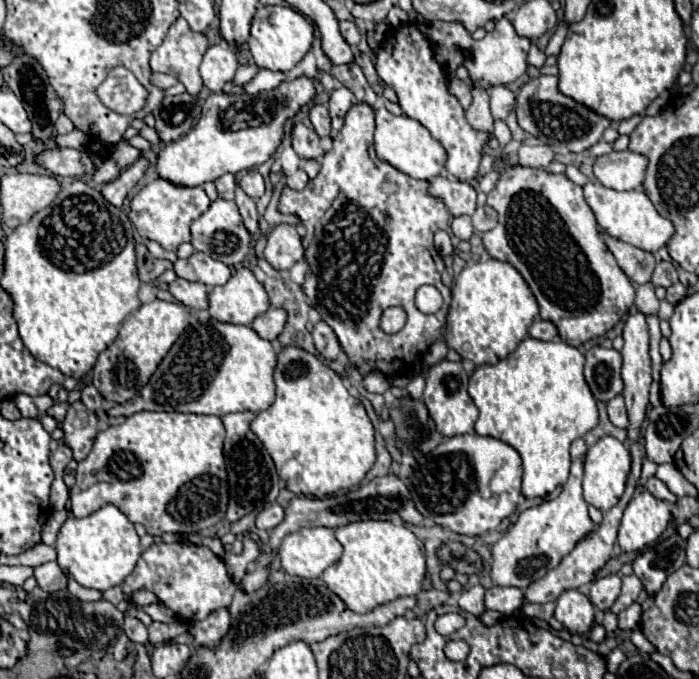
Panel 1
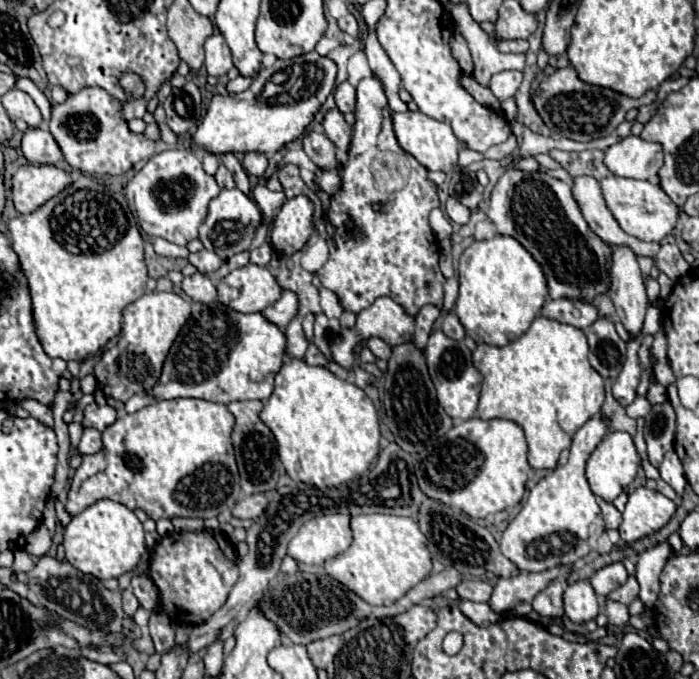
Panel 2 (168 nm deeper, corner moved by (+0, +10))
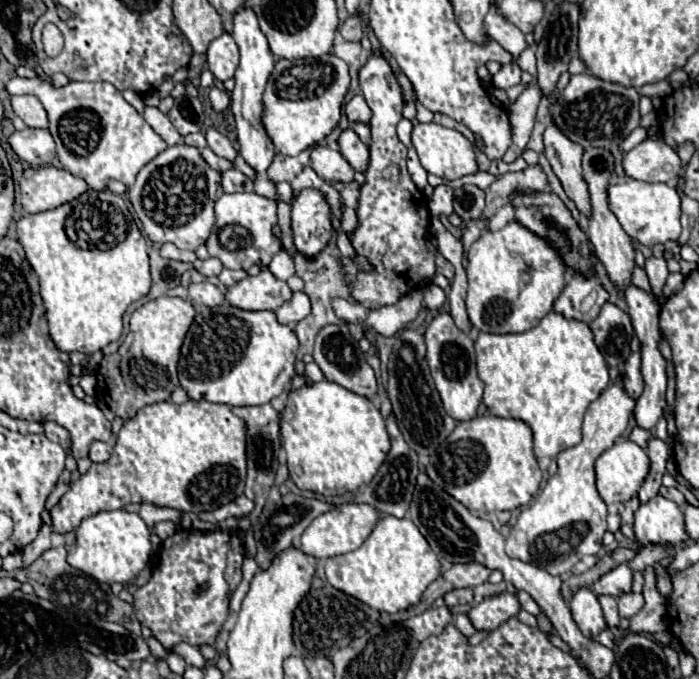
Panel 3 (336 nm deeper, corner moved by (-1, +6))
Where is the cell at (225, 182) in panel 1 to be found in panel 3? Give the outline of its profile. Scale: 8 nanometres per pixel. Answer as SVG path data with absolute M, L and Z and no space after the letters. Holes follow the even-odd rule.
M230 168L222 172L222 188L224 192L252 192L254 184L246 174L236 168Z

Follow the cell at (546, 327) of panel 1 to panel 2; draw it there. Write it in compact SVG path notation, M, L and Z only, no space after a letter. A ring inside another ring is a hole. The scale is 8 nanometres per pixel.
M547 300L541 308L541 316L555 322L575 326L579 330L589 328L597 320L597 308L593 304L573 302L573 300Z

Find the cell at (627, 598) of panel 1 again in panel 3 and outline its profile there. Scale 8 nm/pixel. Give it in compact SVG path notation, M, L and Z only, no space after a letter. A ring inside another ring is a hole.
M622 594L618 598L618 610L622 618L632 618L640 608L644 606L644 596L642 594Z

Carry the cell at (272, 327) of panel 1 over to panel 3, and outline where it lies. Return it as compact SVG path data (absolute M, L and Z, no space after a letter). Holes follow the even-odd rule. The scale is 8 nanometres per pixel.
M294 292L292 300L284 302L278 310L278 322L286 326L296 326L300 320L304 320L310 314L310 298L304 292Z

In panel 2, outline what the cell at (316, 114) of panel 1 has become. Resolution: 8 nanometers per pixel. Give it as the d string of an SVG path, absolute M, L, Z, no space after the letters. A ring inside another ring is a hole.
M331 108L323 116L323 130L327 138L341 150L347 150L351 140L351 126L345 122L343 114L337 108Z

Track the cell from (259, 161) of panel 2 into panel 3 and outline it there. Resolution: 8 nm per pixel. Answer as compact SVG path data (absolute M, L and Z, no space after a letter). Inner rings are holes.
M240 8L234 14L234 30L232 36L240 48L240 64L236 68L234 80L236 86L232 90L232 112L234 112L234 120L236 120L236 134L238 134L238 142L240 142L240 152L244 156L244 160L258 172L258 174L266 174L268 166L272 164L274 156L276 156L276 148L272 146L272 140L268 138L266 130L264 130L264 102L262 102L262 94L266 88L266 82L274 70L274 54L268 46L266 36L262 34L258 20L254 16L254 12L250 8Z

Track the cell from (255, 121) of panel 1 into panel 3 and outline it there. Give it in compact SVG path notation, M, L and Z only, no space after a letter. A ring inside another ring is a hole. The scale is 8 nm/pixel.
M334 54L314 60L280 60L264 92L264 126L278 152L296 156L324 140L340 122L344 96L350 88L348 64Z

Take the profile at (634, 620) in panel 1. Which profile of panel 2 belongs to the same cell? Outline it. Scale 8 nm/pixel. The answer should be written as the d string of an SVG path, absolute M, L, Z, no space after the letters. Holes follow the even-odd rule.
M605 600L605 614L613 626L625 626L631 616L627 606L623 606L619 602L609 602L609 600Z

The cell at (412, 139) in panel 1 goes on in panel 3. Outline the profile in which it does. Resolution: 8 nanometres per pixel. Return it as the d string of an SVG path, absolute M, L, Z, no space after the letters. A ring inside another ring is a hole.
M430 122L430 124L416 124L414 130L412 130L412 144L414 144L416 152L418 152L418 158L420 158L420 164L424 166L424 170L430 172L430 174L440 176L442 180L458 180L462 176L478 172L474 146L458 130L450 130L450 128L438 126L434 122Z

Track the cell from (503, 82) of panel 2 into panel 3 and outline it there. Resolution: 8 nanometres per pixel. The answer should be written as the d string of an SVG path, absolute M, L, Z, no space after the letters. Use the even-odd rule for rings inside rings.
M510 62L510 64L504 64L496 74L494 74L494 86L496 88L510 88L510 86L516 86L520 82L520 74L522 70L518 68L516 62Z

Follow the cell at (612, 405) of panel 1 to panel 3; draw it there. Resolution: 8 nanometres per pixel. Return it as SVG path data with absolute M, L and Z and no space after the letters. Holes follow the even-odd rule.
M640 352L632 354L624 366L624 384L626 384L626 392L628 396L632 396L634 400L640 398L642 390L644 390L644 380L640 374Z

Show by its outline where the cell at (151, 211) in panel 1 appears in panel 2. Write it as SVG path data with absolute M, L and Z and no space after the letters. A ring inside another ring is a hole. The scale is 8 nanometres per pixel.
M173 148L155 154L125 188L129 208L133 214L137 214L141 228L151 236L159 236L181 246L197 238L197 228L207 216L207 204L219 192L221 188L217 186L215 178L205 174L201 160L185 148Z

